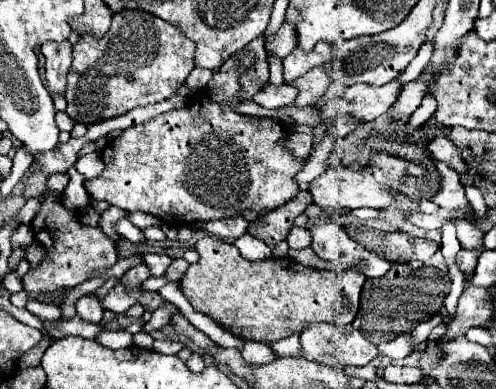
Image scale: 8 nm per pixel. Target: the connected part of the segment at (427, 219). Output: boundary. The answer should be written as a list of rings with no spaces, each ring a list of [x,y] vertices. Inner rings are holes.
[[[439,208],[437,212],[433,214],[423,214],[423,212],[417,212],[417,214],[409,214],[407,220],[419,228],[425,228],[425,230],[439,230],[443,226],[445,220],[453,222],[451,220],[451,212],[443,212],[443,208]]]

